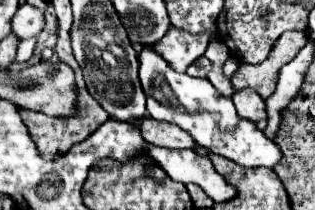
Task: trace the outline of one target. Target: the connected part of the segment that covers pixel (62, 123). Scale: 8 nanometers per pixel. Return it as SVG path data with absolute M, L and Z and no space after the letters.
M84 89L84 107L88 107L88 115L76 115L76 119L46 117L34 111L20 109L24 123L30 127L28 131L32 135L32 141L36 143L44 159L64 155L72 145L84 141L110 117L86 89Z

